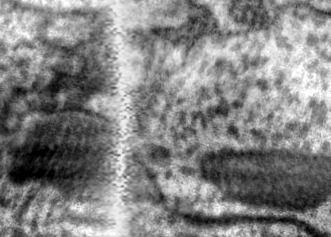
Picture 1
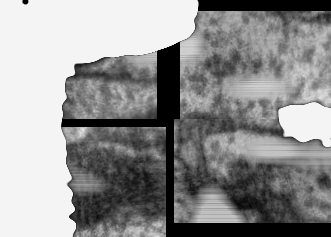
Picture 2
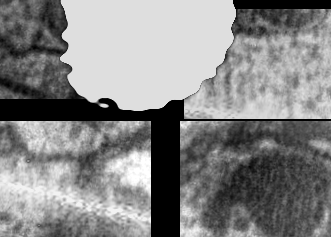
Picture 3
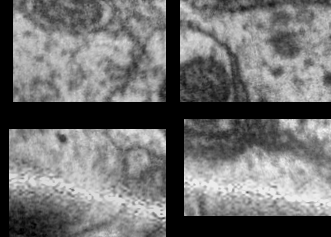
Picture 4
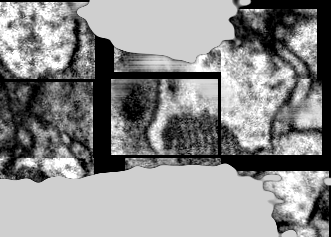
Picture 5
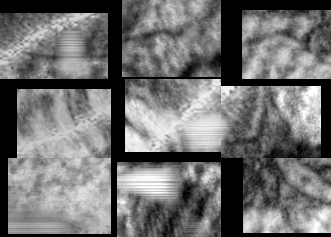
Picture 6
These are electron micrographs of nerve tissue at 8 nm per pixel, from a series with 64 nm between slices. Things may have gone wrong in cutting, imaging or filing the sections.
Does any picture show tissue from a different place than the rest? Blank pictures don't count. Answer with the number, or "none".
5

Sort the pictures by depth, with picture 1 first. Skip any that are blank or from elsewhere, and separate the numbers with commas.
1, 2, 3, 6, 4

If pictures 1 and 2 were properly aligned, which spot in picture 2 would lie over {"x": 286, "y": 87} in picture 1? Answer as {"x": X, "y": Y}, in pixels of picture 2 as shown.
{"x": 245, "y": 69}

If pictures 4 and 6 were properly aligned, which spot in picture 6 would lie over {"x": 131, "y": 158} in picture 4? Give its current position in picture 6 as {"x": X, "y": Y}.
{"x": 92, "y": 153}

